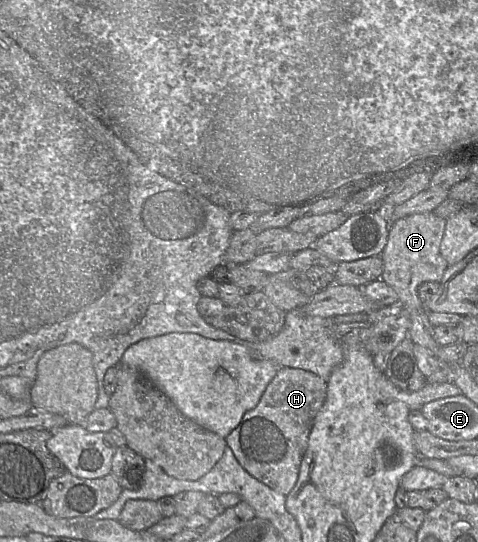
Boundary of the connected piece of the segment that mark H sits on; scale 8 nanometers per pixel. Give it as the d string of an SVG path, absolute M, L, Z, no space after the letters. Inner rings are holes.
M280 368L256 407L226 437L236 460L252 477L287 496L295 486L314 420L327 396L327 381L303 369Z

